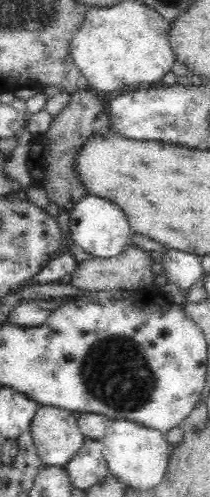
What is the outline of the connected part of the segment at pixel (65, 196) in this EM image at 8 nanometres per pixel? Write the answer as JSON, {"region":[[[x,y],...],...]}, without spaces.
{"region":[[[83,87],[71,94],[66,108],[53,117],[50,128],[42,136],[42,186],[50,201],[68,213],[87,195],[85,183],[77,171],[77,156],[90,137],[108,137],[112,131],[108,111],[96,97],[96,91]]]}

